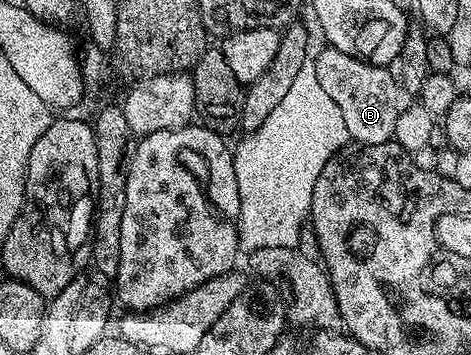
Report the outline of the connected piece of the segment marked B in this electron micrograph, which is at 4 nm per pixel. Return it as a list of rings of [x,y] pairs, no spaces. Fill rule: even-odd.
[[[325,47],[315,61],[316,57],[311,65],[313,74],[319,79],[319,87],[323,87],[323,91],[335,99],[335,107],[339,107],[343,115],[349,137],[358,145],[394,140],[395,123],[401,114],[397,100],[403,97],[403,89],[394,70],[383,65],[371,65],[332,47]]]

